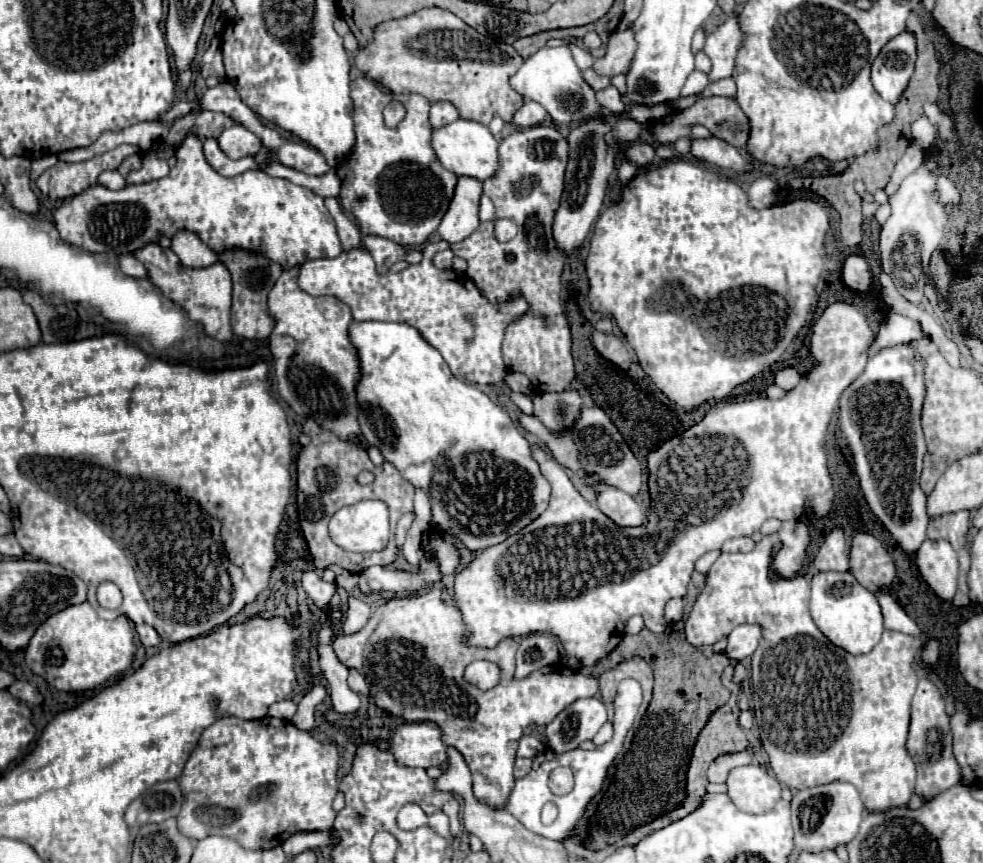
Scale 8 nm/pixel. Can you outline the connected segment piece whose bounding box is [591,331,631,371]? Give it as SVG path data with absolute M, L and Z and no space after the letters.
M595 331L593 337L591 337L591 343L593 343L593 349L601 357L605 357L611 363L615 363L623 371L629 369L631 359L629 359L629 353L627 353L627 349L625 349L625 345L623 345L623 341L619 337L615 337L615 335L603 335L603 333Z

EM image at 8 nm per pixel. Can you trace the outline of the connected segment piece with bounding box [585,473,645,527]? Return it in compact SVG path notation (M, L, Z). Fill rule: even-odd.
M585 473L585 477L597 495L599 511L603 511L613 523L617 523L619 527L637 527L643 523L643 511L631 495L603 483L597 473Z

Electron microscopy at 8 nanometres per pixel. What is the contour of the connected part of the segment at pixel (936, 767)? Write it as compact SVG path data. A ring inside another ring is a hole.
M921 679L917 685L917 693L911 703L911 725L909 725L909 737L905 743L907 753L915 761L917 769L917 783L915 783L915 795L923 797L925 801L935 799L945 789L957 785L961 781L959 765L955 763L953 751L951 751L951 729L949 729L949 715L945 711L943 697L939 695L937 687L929 683L927 679Z

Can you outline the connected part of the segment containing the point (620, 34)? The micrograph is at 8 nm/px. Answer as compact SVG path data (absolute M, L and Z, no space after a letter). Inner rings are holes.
M629 29L627 31L615 31L615 33L611 33L611 37L607 41L605 57L601 57L593 63L593 71L599 75L607 75L607 77L627 73L631 67L633 53L635 53L633 33Z

